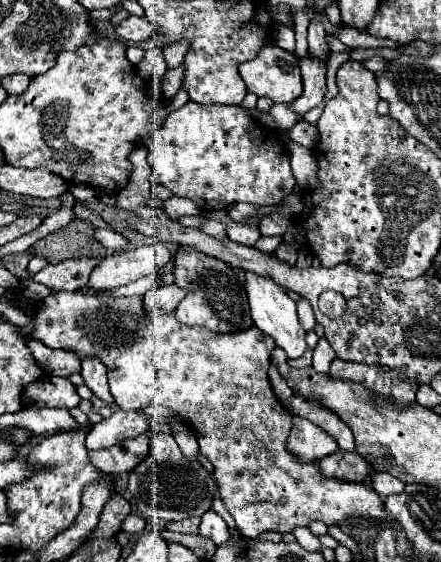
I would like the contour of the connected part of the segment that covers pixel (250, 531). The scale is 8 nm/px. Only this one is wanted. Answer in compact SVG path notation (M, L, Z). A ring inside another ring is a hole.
M52 291L52 295L44 299L44 307L36 311L30 337L54 349L74 349L82 359L88 357L88 347L96 347L96 355L108 367L110 391L120 409L140 411L150 405L164 405L192 423L194 429L200 431L200 453L214 465L220 497L244 537L258 537L264 531L290 533L300 525L308 525L312 519L322 519L326 525L340 525L342 519L350 515L364 515L376 521L388 517L384 515L376 491L362 483L324 479L316 463L298 463L298 459L286 451L290 413L280 405L268 379L270 353L276 345L274 339L260 329L250 327L236 335L208 335L208 331L200 331L200 327L184 327L176 321L174 313L160 317L158 323L148 323L144 297L112 299L106 295L84 295L82 291Z

